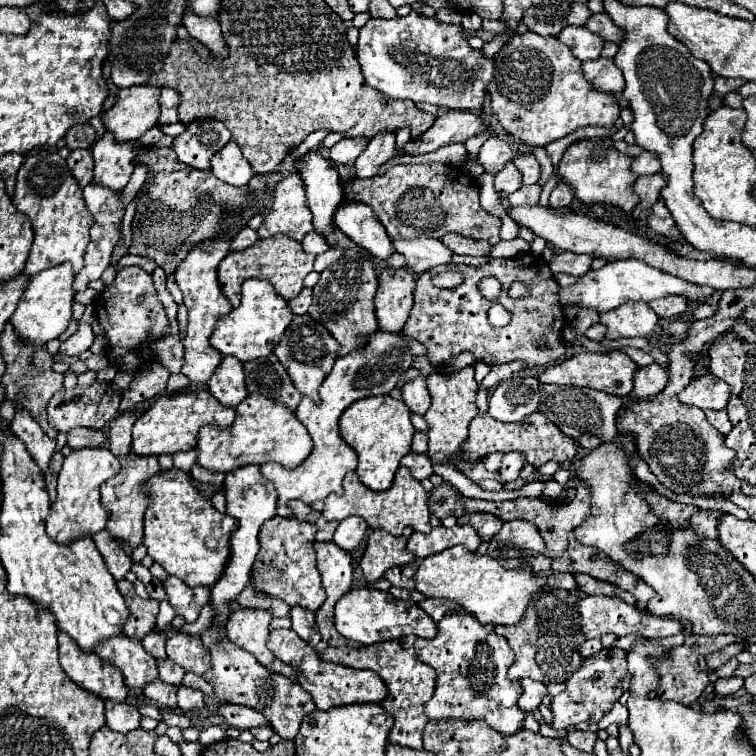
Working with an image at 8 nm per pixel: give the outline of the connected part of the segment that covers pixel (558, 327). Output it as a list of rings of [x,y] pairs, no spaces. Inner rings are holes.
[[[530,252],[526,254],[518,254],[514,258],[496,258],[492,262],[488,262],[486,266],[482,268],[474,268],[474,266],[464,266],[464,264],[452,264],[452,266],[440,266],[436,270],[428,270],[424,274],[420,274],[416,278],[416,288],[414,288],[414,306],[410,310],[410,318],[404,326],[404,334],[418,340],[424,348],[426,348],[426,358],[428,362],[434,366],[434,372],[440,372],[440,374],[452,374],[456,370],[452,370],[448,366],[448,360],[452,360],[454,356],[462,354],[462,352],[470,352],[474,356],[474,364],[488,364],[488,366],[498,366],[498,364],[506,364],[506,362],[522,362],[526,368],[532,368],[532,366],[550,366],[554,362],[558,362],[560,358],[566,356],[566,342],[564,342],[564,336],[562,336],[562,330],[564,330],[564,312],[560,308],[560,302],[558,302],[558,282],[554,280],[552,272],[548,270],[548,264],[544,262],[542,256],[534,256]],[[444,270],[456,270],[456,272],[462,272],[464,274],[464,282],[452,290],[442,290],[442,288],[436,288],[432,284],[432,276],[436,276],[438,272],[444,272]],[[484,276],[496,276],[500,282],[502,282],[502,294],[500,294],[500,304],[512,314],[510,318],[510,324],[504,326],[504,328],[494,328],[490,322],[488,322],[488,308],[490,308],[490,302],[486,298],[480,296],[478,292],[478,280],[482,280]],[[514,282],[524,282],[528,286],[528,296],[524,298],[510,298],[508,296],[508,288],[514,284]]]

